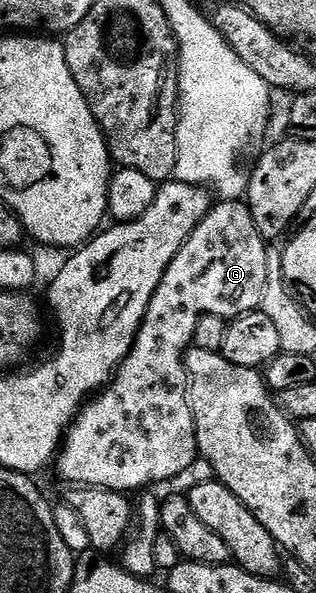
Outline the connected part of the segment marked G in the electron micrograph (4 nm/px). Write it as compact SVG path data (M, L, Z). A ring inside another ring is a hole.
M220 201L213 206L212 210L200 224L190 233L190 237L178 249L174 261L166 269L166 273L160 279L158 289L154 289L154 297L150 297L150 305L146 309L144 324L140 326L140 331L136 334L134 345L130 353L122 361L122 365L113 375L111 383L99 392L91 401L84 404L81 412L76 417L75 423L72 424L63 444L62 450L57 454L54 460L54 468L65 479L66 482L72 483L77 488L82 487L101 487L107 491L119 491L121 493L133 493L139 487L144 487L148 482L164 483L167 479L172 481L179 480L185 471L190 469L190 465L196 462L198 452L196 449L196 430L194 429L194 417L188 404L188 374L184 368L184 356L188 354L192 347L192 338L194 329L198 326L198 321L203 315L213 315L222 317L225 321L237 319L239 315L245 315L251 311L257 310L263 299L263 290L266 289L266 251L268 243L258 233L258 225L254 225L254 217L250 213L247 202L244 201Z

